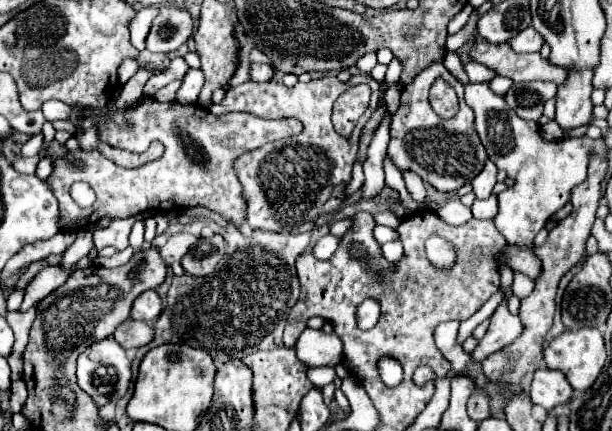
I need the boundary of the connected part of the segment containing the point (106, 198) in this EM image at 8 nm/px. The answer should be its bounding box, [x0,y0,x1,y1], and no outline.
[47,99,303,229]

